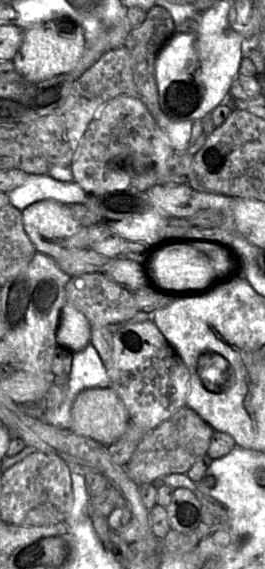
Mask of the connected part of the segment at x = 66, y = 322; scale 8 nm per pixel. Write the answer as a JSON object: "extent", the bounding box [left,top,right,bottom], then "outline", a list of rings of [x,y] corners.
{"extent":[56,304,91,353],"outline":[[[72,304],[61,309],[56,341],[59,347],[76,353],[90,345],[91,323]]]}

